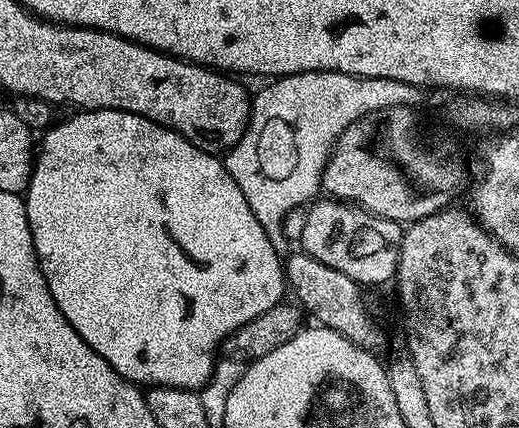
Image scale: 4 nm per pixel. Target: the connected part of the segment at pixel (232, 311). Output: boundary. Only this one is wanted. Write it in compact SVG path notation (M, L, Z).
M117 109L80 110L71 113L64 123L51 127L43 135L43 143L38 144L35 167L31 170L31 180L25 192L27 220L33 237L35 252L39 258L39 268L57 301L57 309L65 313L65 321L77 329L79 336L121 377L136 385L151 387L176 387L186 391L199 391L208 381L220 354L219 346L230 340L240 327L244 327L253 317L261 317L265 309L285 299L285 263L280 252L269 241L261 221L253 217L245 193L237 189L237 181L229 177L222 158L211 155L205 149L197 149L193 141L181 137L172 127L162 127L137 113L125 113Z

